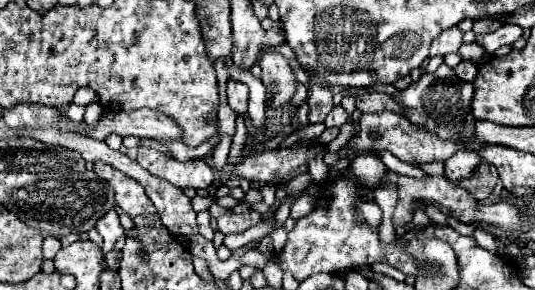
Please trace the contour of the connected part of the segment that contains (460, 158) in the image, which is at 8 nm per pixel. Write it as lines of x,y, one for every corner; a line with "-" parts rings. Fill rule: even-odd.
461,151
445,161
445,177
451,181
471,179
477,167
483,163
483,157
475,151

